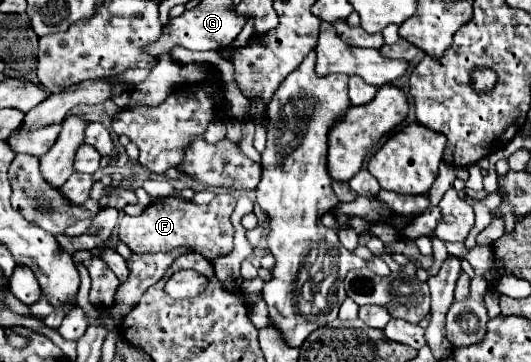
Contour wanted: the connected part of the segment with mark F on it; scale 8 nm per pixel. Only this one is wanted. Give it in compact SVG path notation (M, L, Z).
M219 193L209 205L197 205L193 201L185 201L179 197L165 197L145 207L143 213L137 217L125 215L117 227L119 239L133 253L163 253L173 251L175 247L191 247L205 259L213 261L221 255L231 253L233 249L235 227L231 223L231 213L235 201L229 205L227 199L233 201L229 193Z

